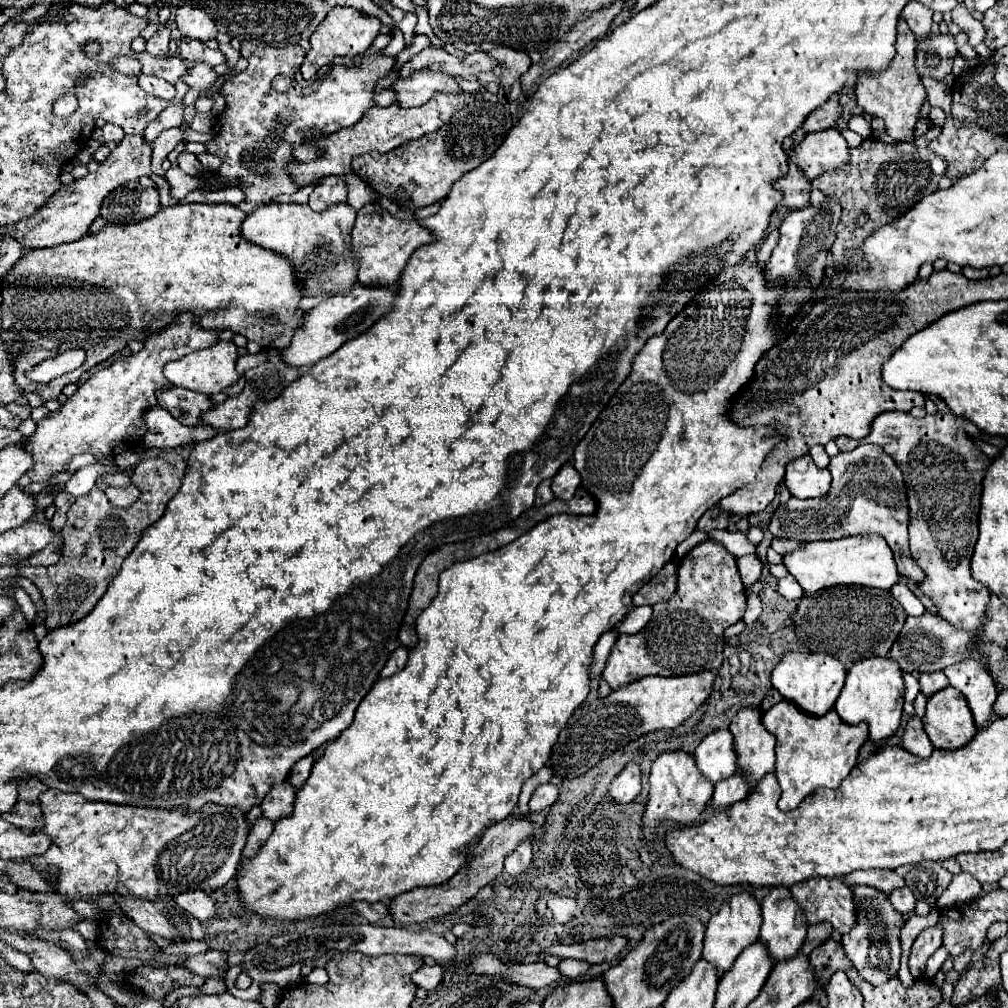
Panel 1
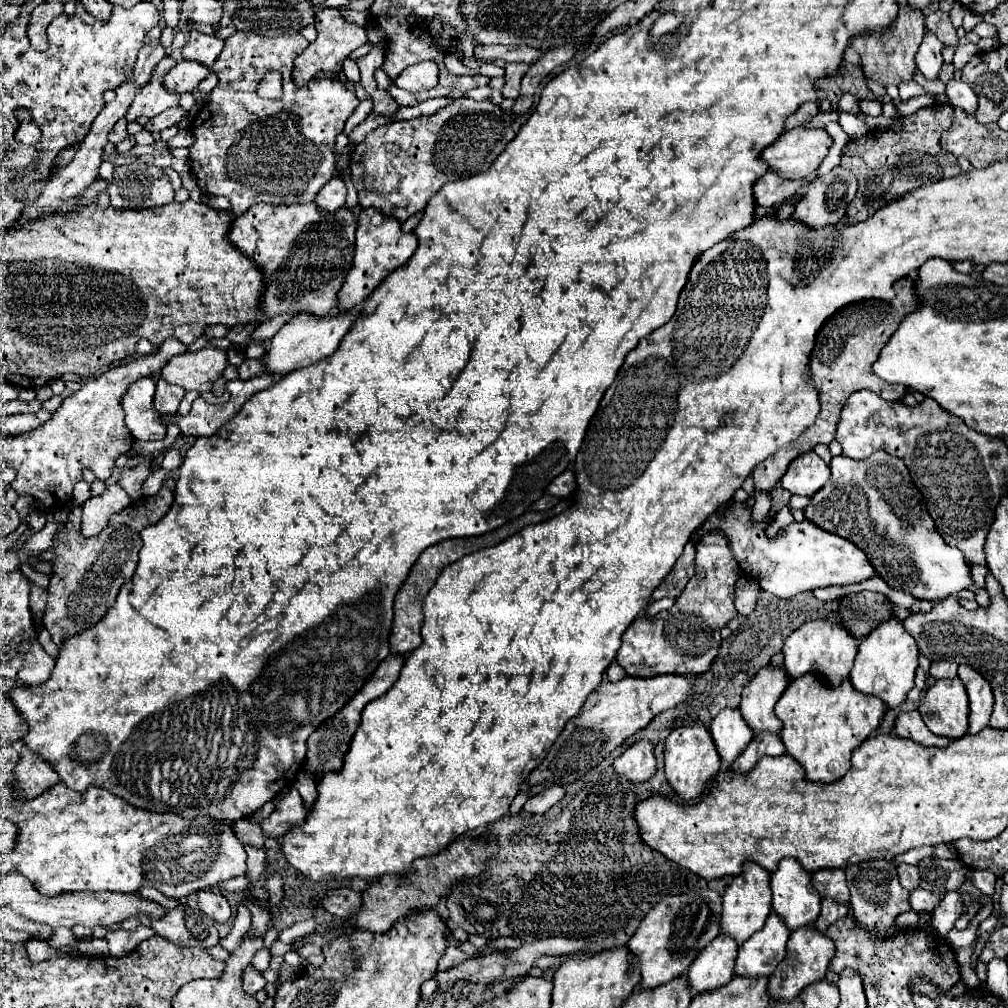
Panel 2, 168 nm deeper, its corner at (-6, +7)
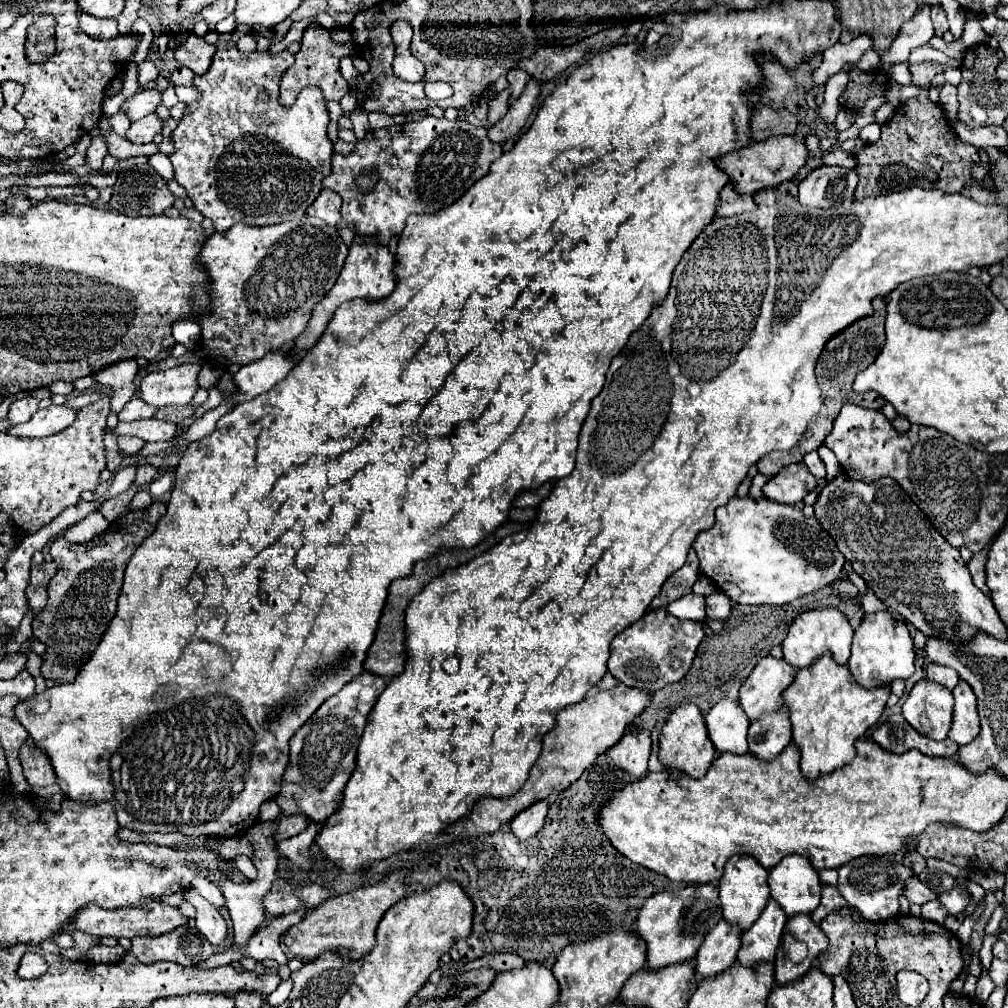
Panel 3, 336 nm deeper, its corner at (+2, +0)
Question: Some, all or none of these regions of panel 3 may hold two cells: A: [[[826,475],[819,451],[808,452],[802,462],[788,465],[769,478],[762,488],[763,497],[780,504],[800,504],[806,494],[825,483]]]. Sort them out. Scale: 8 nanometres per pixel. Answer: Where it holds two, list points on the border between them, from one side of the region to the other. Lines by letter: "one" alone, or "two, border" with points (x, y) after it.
A: two, border (803, 461), (810, 473), (818, 485)

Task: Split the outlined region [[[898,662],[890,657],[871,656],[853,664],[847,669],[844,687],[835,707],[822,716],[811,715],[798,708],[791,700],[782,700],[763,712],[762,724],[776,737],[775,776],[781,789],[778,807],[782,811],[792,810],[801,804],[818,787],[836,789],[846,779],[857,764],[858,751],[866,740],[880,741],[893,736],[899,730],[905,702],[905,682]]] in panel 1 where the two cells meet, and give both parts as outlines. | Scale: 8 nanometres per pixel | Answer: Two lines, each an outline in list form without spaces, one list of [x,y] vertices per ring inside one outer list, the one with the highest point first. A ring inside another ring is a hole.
[[[871,656],[847,669],[844,687],[835,702],[835,710],[848,724],[867,724],[869,740],[880,741],[899,730],[905,702],[905,682],[898,662],[890,657]]]
[[[782,700],[763,712],[762,724],[776,737],[775,776],[781,789],[778,807],[792,810],[818,787],[836,789],[857,764],[858,751],[869,739],[867,724],[848,724],[832,707],[822,716],[811,715],[791,700]]]

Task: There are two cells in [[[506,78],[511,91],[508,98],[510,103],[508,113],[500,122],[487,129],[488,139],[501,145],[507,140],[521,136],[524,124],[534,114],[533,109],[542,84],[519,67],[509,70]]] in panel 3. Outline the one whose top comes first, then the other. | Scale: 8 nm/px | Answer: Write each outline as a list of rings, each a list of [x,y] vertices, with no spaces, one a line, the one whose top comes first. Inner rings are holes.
[[[516,67],[513,70],[508,71],[506,78],[508,79],[507,81],[511,91],[511,95],[508,98],[508,101],[511,104],[513,100],[517,100],[517,98],[521,96],[524,89],[526,89],[528,81],[532,79],[532,76],[530,76],[528,72],[525,72],[525,70]]]
[[[530,79],[526,89],[509,105],[508,113],[500,122],[487,129],[488,139],[495,144],[504,144],[507,140],[517,139],[521,136],[522,128],[534,114],[535,102],[540,95],[541,84],[539,80]]]

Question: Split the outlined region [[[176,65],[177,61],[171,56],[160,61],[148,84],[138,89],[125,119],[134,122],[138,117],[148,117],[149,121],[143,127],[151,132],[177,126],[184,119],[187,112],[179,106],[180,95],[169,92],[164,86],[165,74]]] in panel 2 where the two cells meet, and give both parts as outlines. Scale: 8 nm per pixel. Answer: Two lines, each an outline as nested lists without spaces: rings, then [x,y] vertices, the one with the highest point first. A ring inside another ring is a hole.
[[[171,56],[160,61],[159,66],[154,68],[150,81],[138,89],[125,119],[129,122],[137,121],[138,117],[152,118],[160,113],[179,106],[180,95],[169,92],[164,86],[165,74],[177,65],[177,61]]]
[[[176,106],[166,109],[166,111],[159,115],[149,118],[148,123],[143,125],[143,127],[151,132],[160,132],[168,127],[177,126],[187,113],[182,108],[183,107]]]

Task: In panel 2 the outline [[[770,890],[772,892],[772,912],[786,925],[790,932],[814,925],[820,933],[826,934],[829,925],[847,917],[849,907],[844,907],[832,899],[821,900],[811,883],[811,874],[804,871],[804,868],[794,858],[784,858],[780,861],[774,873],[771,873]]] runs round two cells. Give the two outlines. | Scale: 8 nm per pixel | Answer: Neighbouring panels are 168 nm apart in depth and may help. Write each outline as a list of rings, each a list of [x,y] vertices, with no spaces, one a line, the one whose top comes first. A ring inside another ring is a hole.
[[[794,858],[780,861],[774,873],[771,873],[770,890],[772,892],[772,912],[786,925],[790,932],[813,925],[821,913],[821,897],[811,883],[811,874]]]
[[[825,898],[824,900],[821,900],[821,913],[813,925],[818,932],[826,934],[829,925],[838,921],[838,919],[847,917],[848,911],[849,907],[844,907],[841,903]]]

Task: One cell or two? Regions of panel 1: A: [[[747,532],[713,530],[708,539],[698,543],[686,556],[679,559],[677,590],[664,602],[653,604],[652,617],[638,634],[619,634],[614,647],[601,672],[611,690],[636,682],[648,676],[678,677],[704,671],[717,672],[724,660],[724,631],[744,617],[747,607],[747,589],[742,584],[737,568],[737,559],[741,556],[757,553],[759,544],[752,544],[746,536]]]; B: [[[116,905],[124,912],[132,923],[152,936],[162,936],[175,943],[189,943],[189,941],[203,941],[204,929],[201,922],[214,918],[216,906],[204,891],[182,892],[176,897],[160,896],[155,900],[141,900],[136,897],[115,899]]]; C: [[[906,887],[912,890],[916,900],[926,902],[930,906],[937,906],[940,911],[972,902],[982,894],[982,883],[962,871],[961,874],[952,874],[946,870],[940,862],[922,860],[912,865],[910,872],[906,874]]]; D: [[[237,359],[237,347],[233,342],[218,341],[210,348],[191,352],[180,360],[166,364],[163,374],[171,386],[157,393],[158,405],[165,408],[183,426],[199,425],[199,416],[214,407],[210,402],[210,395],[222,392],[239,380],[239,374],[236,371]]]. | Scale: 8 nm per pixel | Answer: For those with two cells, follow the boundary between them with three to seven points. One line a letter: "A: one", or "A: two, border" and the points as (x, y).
A: two, border (708, 538), (717, 539), (736, 559)
B: two, border (173, 898), (180, 907), (200, 922)
C: two, border (955, 874), (948, 886), (935, 901), (936, 904)
D: two, border (171, 386), (184, 387), (205, 394), (208, 397)

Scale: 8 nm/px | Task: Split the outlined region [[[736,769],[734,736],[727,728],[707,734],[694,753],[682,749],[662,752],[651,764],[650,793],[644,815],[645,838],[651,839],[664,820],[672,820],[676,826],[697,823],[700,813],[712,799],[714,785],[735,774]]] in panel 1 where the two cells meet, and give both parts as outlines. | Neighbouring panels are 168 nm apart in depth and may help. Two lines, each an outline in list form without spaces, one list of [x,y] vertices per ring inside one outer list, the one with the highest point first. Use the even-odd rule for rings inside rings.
[[[727,728],[707,734],[693,753],[696,765],[711,784],[721,782],[737,769],[734,736]]]
[[[684,750],[664,751],[651,764],[649,776],[649,800],[644,815],[644,836],[651,839],[657,827],[665,820],[672,820],[676,826],[697,823],[700,813],[712,799],[715,784],[707,780],[694,759],[693,753]]]

